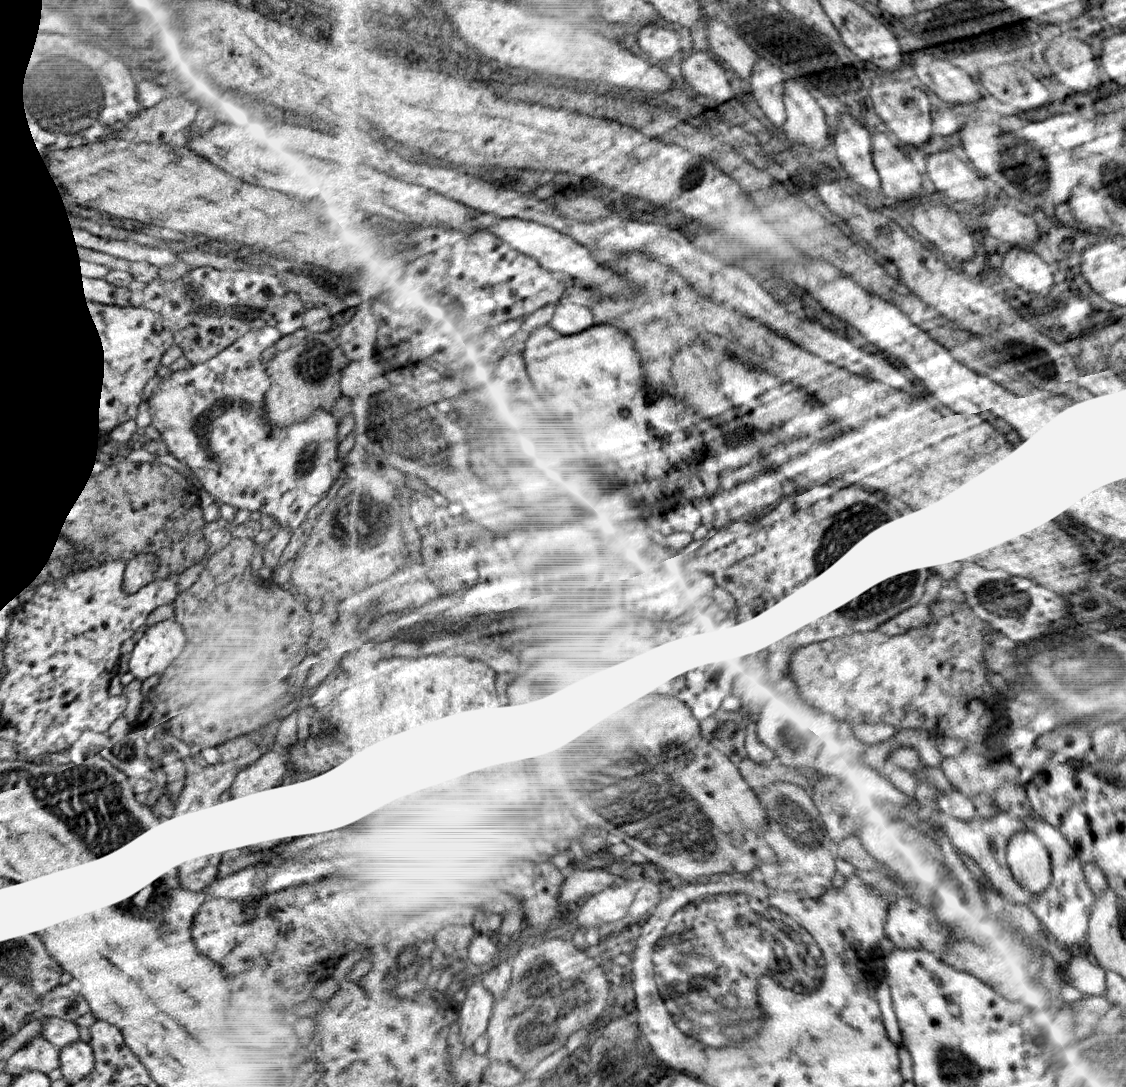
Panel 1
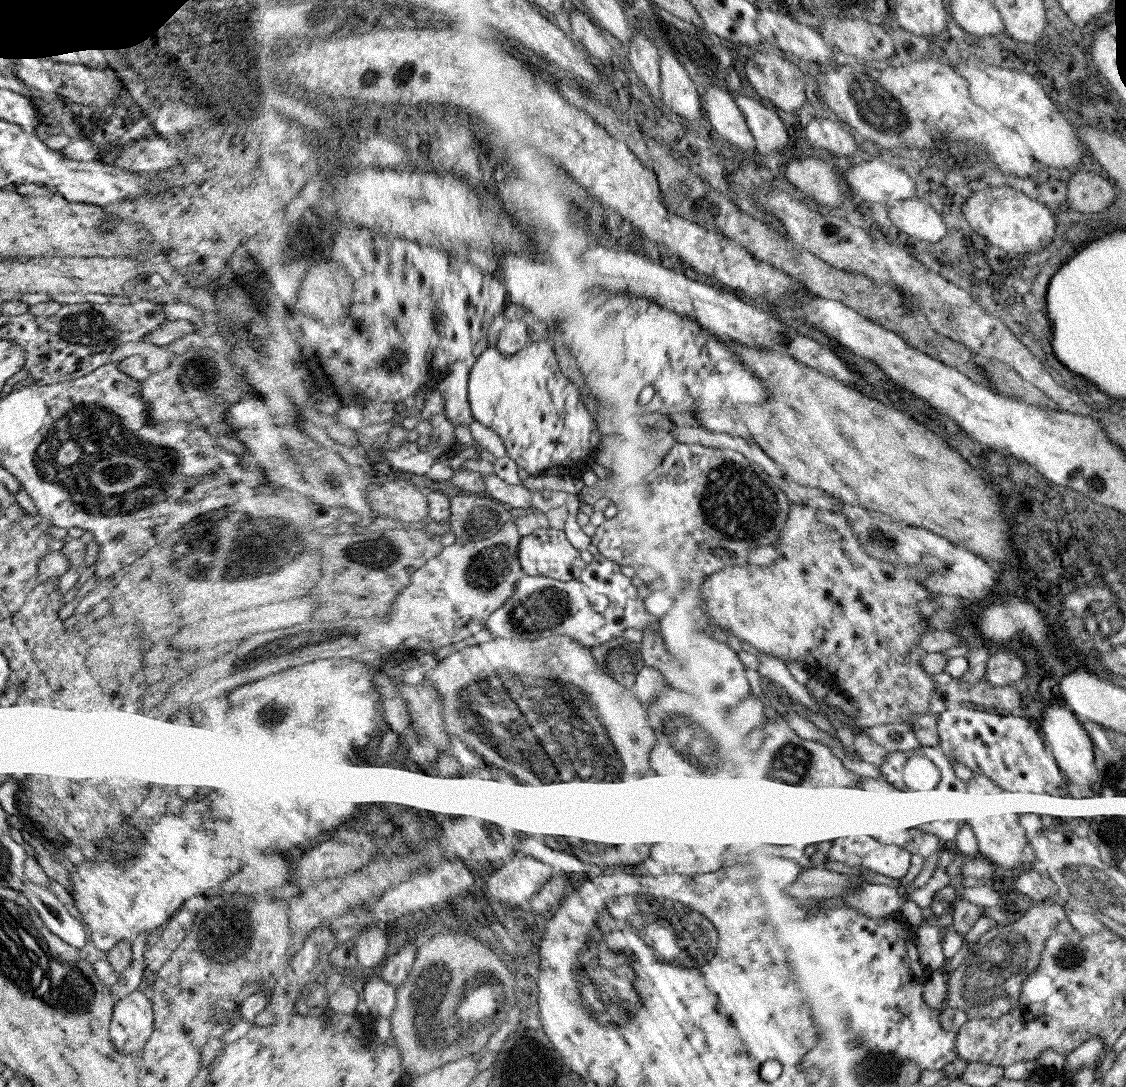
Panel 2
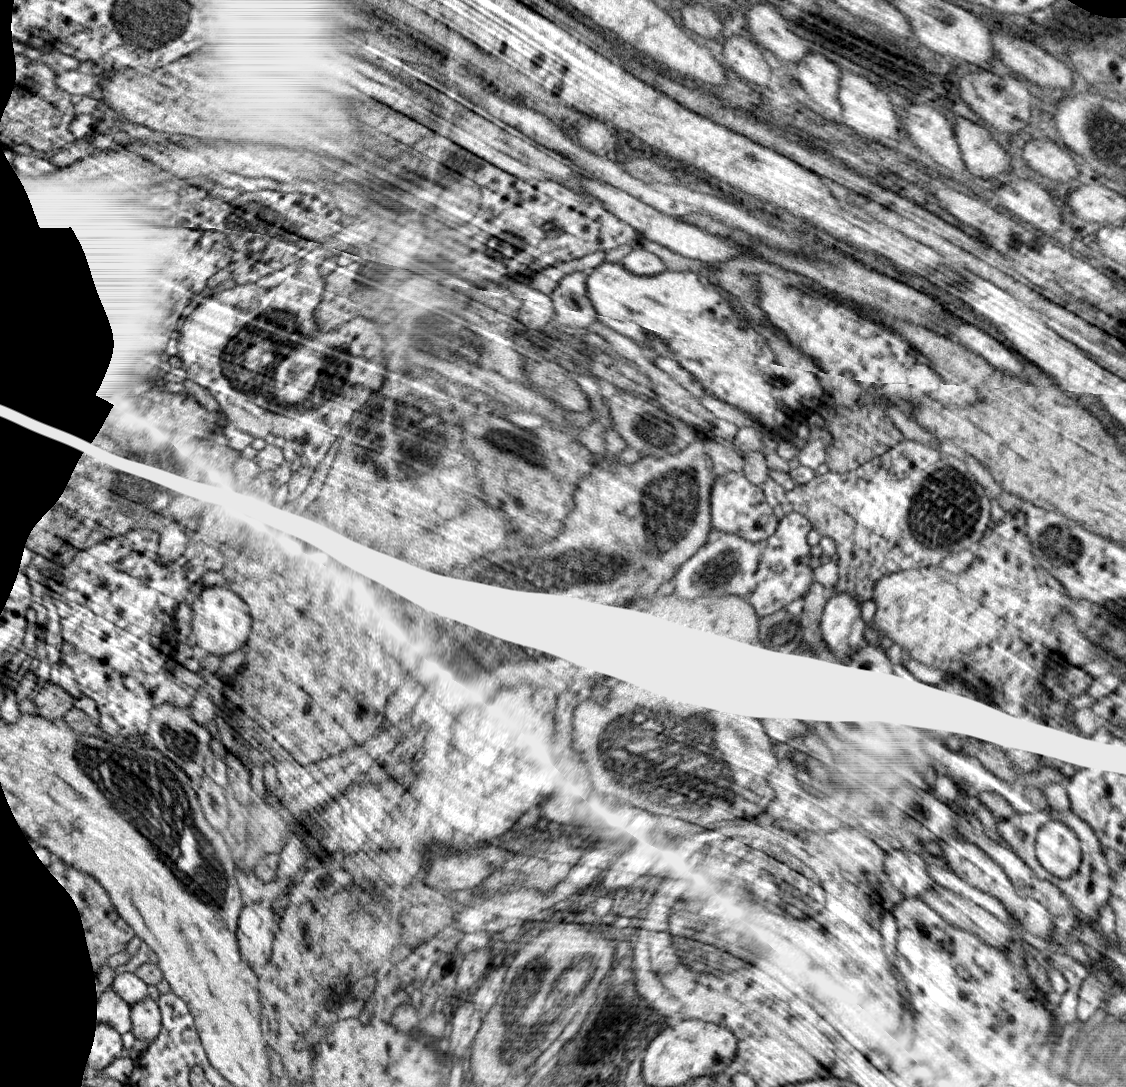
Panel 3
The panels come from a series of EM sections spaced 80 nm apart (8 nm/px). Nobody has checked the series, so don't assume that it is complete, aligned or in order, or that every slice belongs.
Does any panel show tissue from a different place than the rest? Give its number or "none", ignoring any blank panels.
none

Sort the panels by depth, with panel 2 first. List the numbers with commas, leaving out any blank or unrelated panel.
2, 3, 1

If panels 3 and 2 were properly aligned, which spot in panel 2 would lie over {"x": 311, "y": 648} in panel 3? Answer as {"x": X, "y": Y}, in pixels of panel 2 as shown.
{"x": 61, "y": 680}

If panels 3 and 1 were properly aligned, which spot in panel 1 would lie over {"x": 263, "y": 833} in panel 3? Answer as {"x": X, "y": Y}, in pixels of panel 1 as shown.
{"x": 202, "y": 797}

